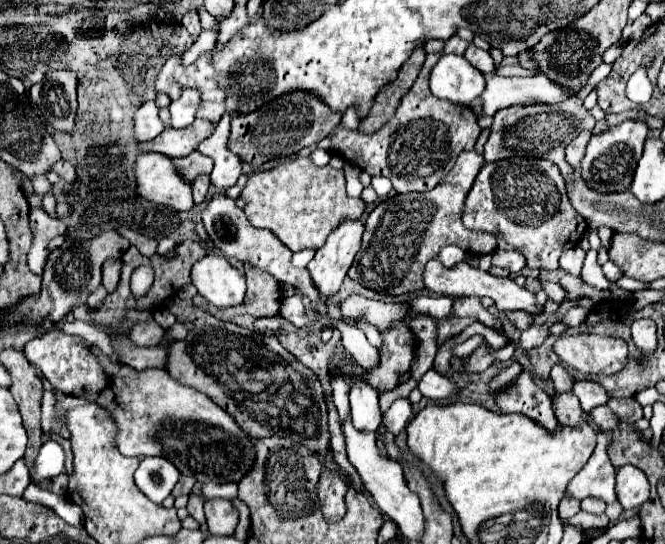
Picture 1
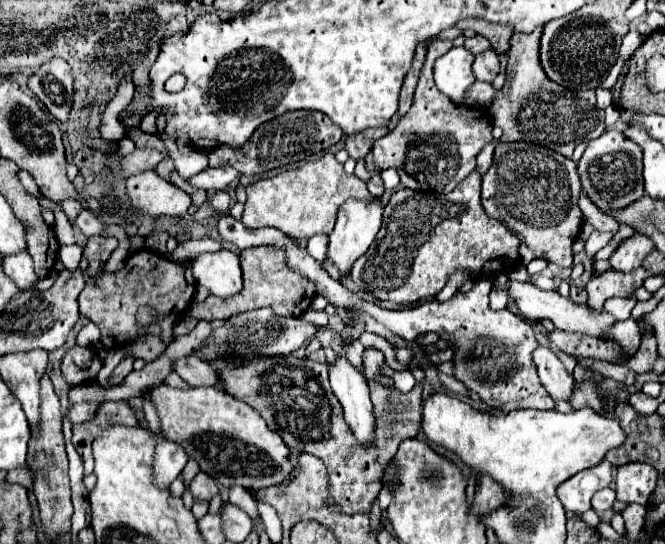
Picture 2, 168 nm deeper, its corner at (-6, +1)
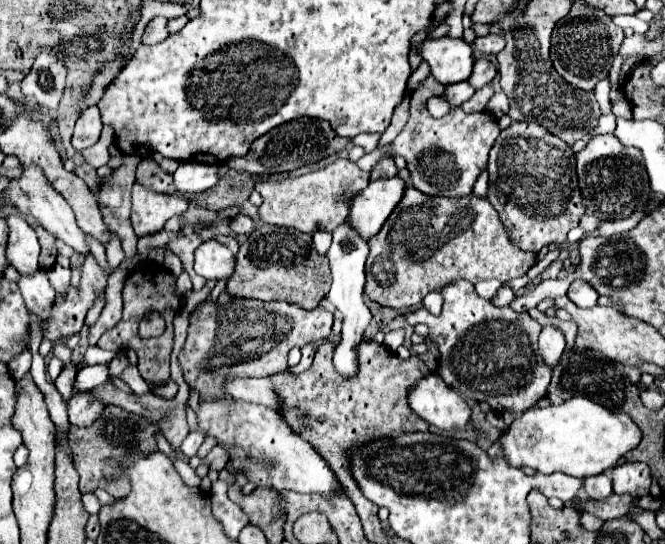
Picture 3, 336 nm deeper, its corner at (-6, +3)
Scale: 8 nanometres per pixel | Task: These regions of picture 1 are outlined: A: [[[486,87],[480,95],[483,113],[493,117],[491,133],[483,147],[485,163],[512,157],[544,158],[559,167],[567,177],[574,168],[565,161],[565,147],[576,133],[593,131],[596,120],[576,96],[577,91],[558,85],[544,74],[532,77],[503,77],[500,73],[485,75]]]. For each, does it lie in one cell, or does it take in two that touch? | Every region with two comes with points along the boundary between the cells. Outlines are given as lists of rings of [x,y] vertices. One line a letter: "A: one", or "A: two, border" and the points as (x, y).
A: two, border (575, 96), (558, 103), (511, 104), (500, 108), (492, 116)

